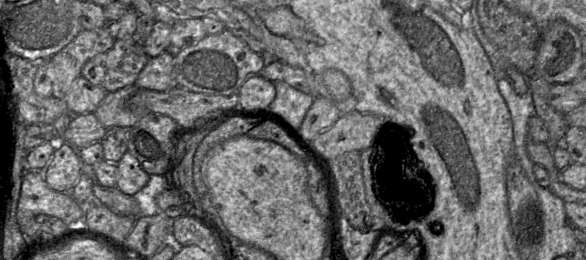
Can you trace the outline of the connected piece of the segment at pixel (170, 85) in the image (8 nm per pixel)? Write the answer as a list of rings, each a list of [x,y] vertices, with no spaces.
[[[168,50],[156,57],[149,58],[134,85],[156,92],[165,92],[178,87],[173,66],[174,52]]]

